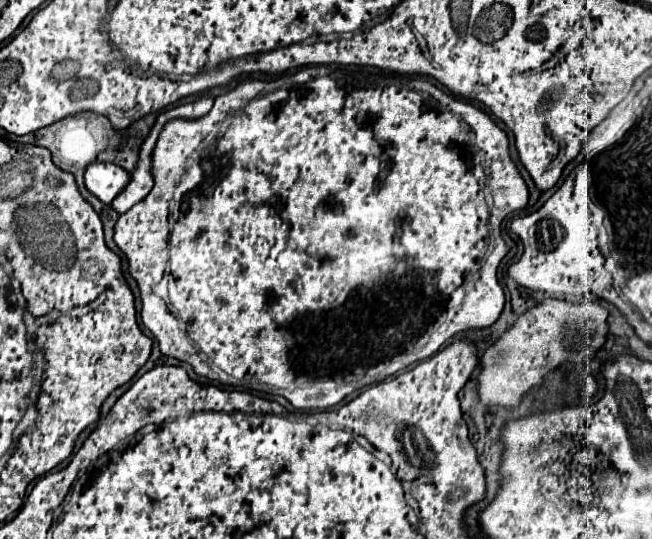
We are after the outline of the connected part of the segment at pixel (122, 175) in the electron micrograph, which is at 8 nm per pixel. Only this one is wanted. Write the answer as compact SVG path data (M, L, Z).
M92 163L84 177L88 191L108 205L126 189L126 183L130 183L130 173L114 163Z

